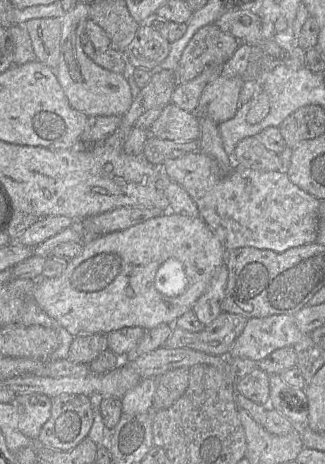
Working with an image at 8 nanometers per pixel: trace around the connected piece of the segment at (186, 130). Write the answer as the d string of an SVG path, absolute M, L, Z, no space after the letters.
M169 103L148 129L149 136L175 142L188 142L200 136L199 118Z

